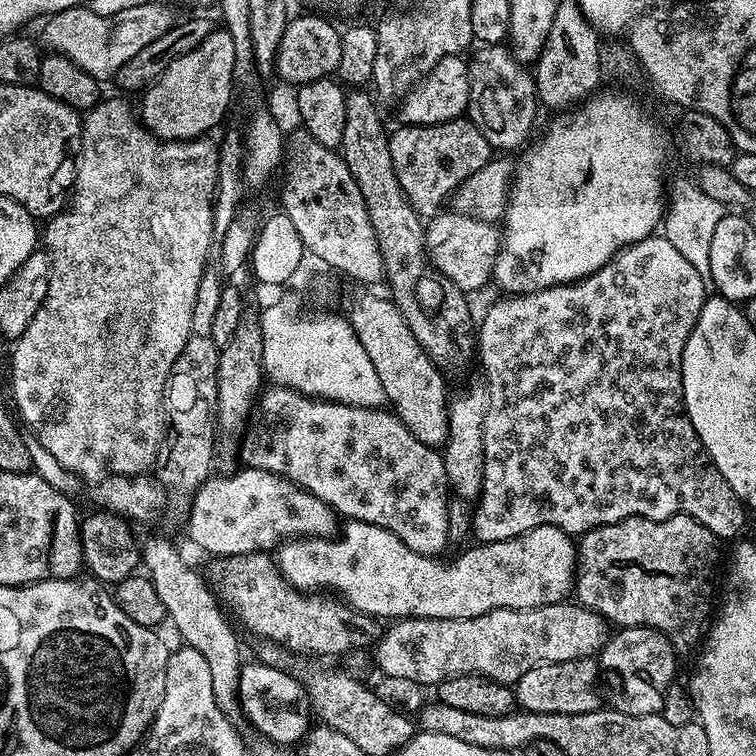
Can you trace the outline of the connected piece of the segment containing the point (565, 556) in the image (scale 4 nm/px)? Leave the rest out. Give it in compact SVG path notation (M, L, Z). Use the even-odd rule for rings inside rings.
M348 520L343 525L342 531L335 538L326 536L309 536L307 538L289 538L275 549L274 559L280 573L284 575L284 579L289 585L300 589L302 592L309 594L319 593L321 590L327 590L329 593L336 594L342 597L343 603L354 611L360 612L363 616L375 616L383 618L385 616L388 622L395 622L401 618L415 618L421 616L427 620L461 620L462 618L478 618L482 614L486 614L490 610L498 610L499 608L537 608L538 606L546 606L547 604L558 604L565 599L564 596L573 591L576 582L576 550L577 545L574 543L573 537L564 532L558 526L538 526L534 530L526 530L522 534L518 534L514 538L506 538L502 542L490 542L489 544L477 543L476 548L465 547L464 553L461 556L456 556L453 560L448 560L443 564L442 559L436 556L423 556L420 553L415 553L406 546L405 542L399 540L390 530L379 528L373 524L367 524L361 520Z

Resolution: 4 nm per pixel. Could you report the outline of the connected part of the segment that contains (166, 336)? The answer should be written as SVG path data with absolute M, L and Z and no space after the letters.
M101 99L82 120L76 161L76 183L70 196L70 203L64 211L51 217L45 223L48 224L45 228L43 225L42 244L47 251L50 265L48 289L46 298L34 314L30 326L26 326L24 333L11 345L12 400L16 403L15 415L30 436L37 439L66 471L85 481L88 479L88 482L92 482L106 476L139 476L147 473L155 465L162 435L166 378L170 374L170 366L174 366L174 358L182 354L182 346L186 346L186 338L192 332L190 322L194 314L198 282L202 280L202 274L209 263L208 250L214 246L212 199L216 196L220 150L210 141L208 138L160 140L140 123L133 105L131 108L124 100Z

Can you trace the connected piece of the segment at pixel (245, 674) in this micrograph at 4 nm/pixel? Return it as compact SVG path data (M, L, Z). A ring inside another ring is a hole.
M252 662L244 666L240 676L239 711L258 731L265 741L277 746L284 744L299 745L310 727L312 703L308 701L306 690L300 681L294 679L289 672L272 668L268 664Z

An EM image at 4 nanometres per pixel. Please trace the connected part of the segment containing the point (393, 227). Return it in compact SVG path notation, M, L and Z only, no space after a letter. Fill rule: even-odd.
M352 90L347 93L345 98L345 126L343 127L343 133L338 151L343 156L346 166L350 170L350 174L354 178L354 182L358 182L358 190L362 190L362 202L366 202L366 214L370 214L370 226L374 226L374 234L378 238L378 250L382 254L382 262L384 263L384 274L386 277L386 285L392 293L390 293L390 299L393 304L396 305L396 309L402 314L402 318L406 318L406 326L410 326L410 334L414 334L414 338L418 338L418 342L422 346L422 350L426 350L426 354L436 367L441 370L448 370L451 364L468 364L473 363L472 358L468 354L474 348L474 320L472 324L472 312L468 309L469 297L462 290L458 290L458 286L454 286L454 282L450 282L450 278L446 278L435 266L432 265L431 260L428 259L428 252L424 249L424 230L426 227L425 221L414 210L414 206L410 206L410 202L406 198L406 194L402 190L402 186L398 186L398 174L394 174L394 162L390 162L390 146L388 145L388 138L390 135L389 129L384 129L384 120L380 117L380 112L376 109L377 101L374 99L371 91L368 90Z

